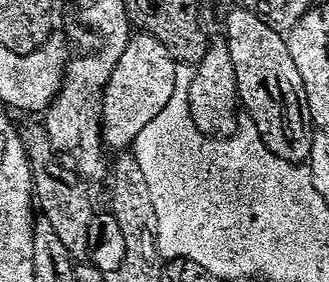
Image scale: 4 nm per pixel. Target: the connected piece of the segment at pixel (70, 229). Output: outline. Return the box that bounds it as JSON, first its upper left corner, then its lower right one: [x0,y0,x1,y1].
[24,124,96,259]

